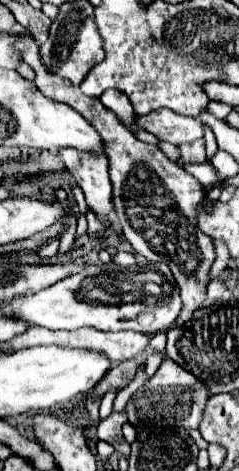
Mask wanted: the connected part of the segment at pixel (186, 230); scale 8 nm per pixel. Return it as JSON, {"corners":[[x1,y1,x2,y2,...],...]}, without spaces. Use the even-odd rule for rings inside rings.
{"corners":[[27,35,25,45,21,45,21,55,23,61,35,71,35,87,45,97,77,109,93,127,99,129,101,137,109,141,107,157,113,183,113,205,121,221,123,235,131,243,135,255,141,255,153,263,167,263,173,271,183,299,183,309,173,327,183,327,193,317,193,313,205,305,209,269,215,261,215,247,211,237,207,237,197,227,197,205,203,201,203,187,193,175,185,173,177,163,169,161,159,147,139,141,109,109,101,105,99,99,85,97,79,87,73,89,69,81,61,81,61,77,45,73,45,67,37,57,37,43]]}

